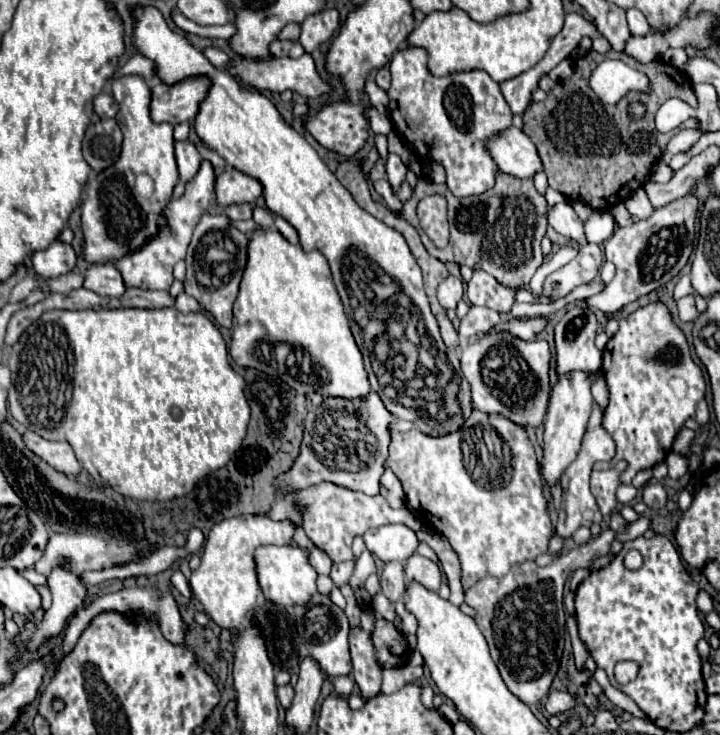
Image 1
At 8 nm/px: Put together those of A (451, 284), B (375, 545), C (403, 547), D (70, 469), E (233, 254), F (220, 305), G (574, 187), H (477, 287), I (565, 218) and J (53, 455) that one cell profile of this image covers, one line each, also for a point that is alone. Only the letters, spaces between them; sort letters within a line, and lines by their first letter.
A
B C
D J
E F
G
H
I

